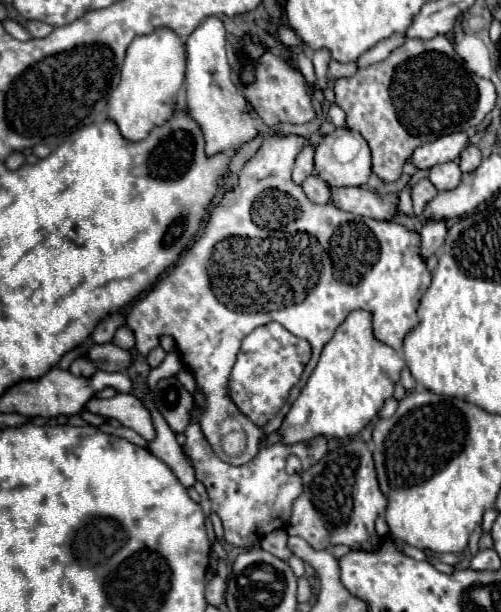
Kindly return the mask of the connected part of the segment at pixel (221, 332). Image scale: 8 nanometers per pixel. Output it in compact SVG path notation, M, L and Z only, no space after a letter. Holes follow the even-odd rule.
M270 132L258 148L256 156L244 164L238 176L238 184L232 190L226 190L222 200L212 206L200 238L180 256L166 278L156 282L140 300L132 304L126 322L136 336L136 350L142 356L148 356L148 352L158 346L158 336L166 334L174 338L184 366L194 374L196 388L204 394L206 400L200 428L214 454L232 466L250 462L258 454L262 440L280 428L292 402L298 398L308 376L312 374L324 344L334 336L336 328L352 310L368 310L372 314L374 338L388 344L396 352L402 352L406 334L412 332L420 322L416 316L418 302L430 286L432 278L432 274L426 270L426 262L420 256L420 238L416 232L410 232L408 228L388 220L352 216L338 210L332 202L312 204L304 196L302 188L292 182L290 174L296 156L306 144L310 144L310 140L304 136ZM270 322L278 322L290 334L308 340L308 344L312 346L312 358L306 364L300 382L290 390L286 404L266 426L260 428L236 408L236 404L228 396L228 380L232 366L236 364L242 340L254 328ZM228 416L236 418L244 426L244 432L248 436L246 452L240 456L226 456L224 450L220 450L218 422Z

